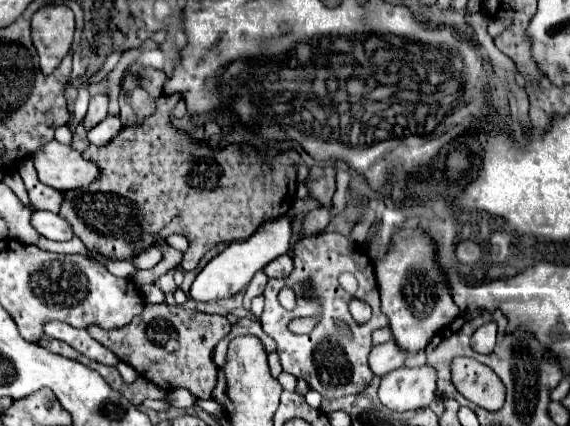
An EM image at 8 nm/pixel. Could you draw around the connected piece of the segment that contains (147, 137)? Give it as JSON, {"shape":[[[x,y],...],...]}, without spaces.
{"shape":[[[173,94],[173,96],[161,96],[161,98],[157,98],[157,102],[155,102],[155,112],[153,112],[151,116],[147,116],[141,124],[125,126],[113,140],[109,140],[109,142],[103,144],[103,146],[91,144],[83,154],[85,154],[89,160],[97,160],[97,164],[101,166],[101,176],[99,176],[99,180],[95,180],[95,182],[93,182],[91,186],[87,186],[87,188],[69,190],[69,192],[63,194],[61,216],[73,226],[75,236],[79,236],[79,238],[83,240],[83,244],[85,244],[89,250],[99,252],[99,254],[103,254],[103,256],[109,258],[109,260],[127,260],[127,258],[133,258],[137,250],[141,252],[143,248],[151,246],[151,242],[153,242],[155,236],[185,234],[185,236],[189,238],[189,250],[183,254],[181,266],[183,266],[183,270],[193,270],[193,268],[199,264],[199,260],[205,256],[205,252],[209,252],[213,246],[217,246],[219,242],[247,240],[247,238],[257,230],[259,224],[263,224],[265,220],[273,220],[273,218],[283,216],[285,212],[289,212],[289,208],[291,208],[293,202],[295,202],[295,180],[297,180],[297,166],[299,166],[299,160],[301,160],[301,156],[299,156],[297,150],[291,148],[291,150],[275,152],[275,154],[267,152],[265,156],[261,156],[261,152],[259,152],[259,150],[253,150],[253,148],[251,148],[247,154],[243,154],[243,152],[239,150],[239,144],[229,144],[229,146],[225,146],[225,148],[211,148],[207,142],[193,140],[187,132],[183,132],[183,130],[179,130],[179,128],[175,128],[175,126],[171,124],[171,118],[169,118],[169,114],[171,114],[171,102],[177,102],[177,96],[175,96],[175,94]]]}

